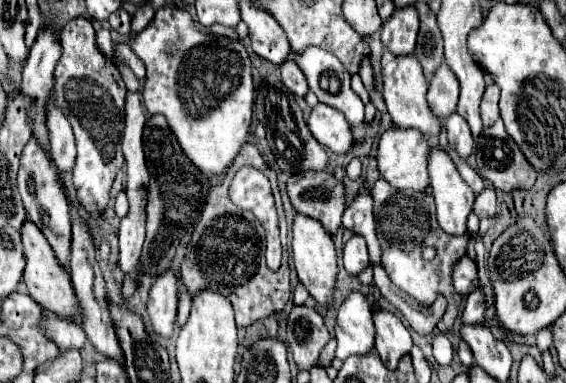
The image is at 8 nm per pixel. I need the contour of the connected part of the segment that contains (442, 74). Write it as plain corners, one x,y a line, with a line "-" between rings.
441,65
435,73
435,77
429,81
429,91
427,91
427,103
431,111
437,117
447,119
457,111
457,99
459,99
459,85
457,77
447,65

